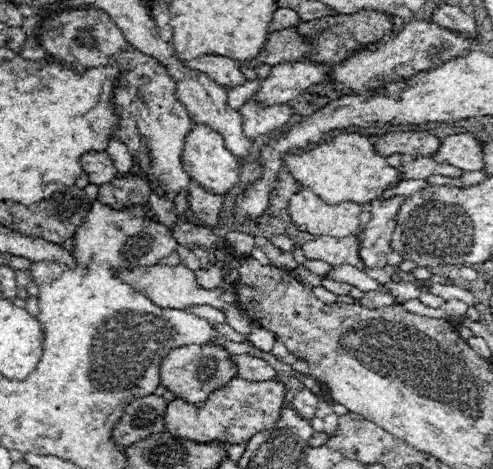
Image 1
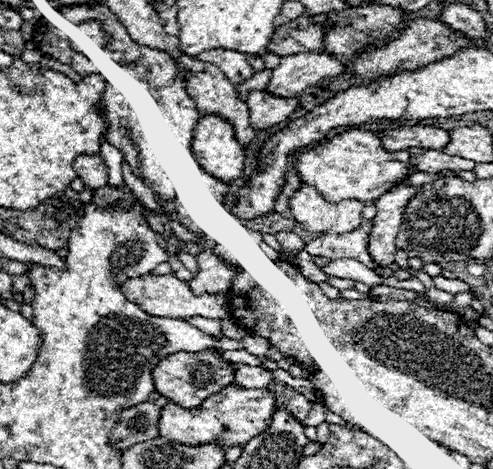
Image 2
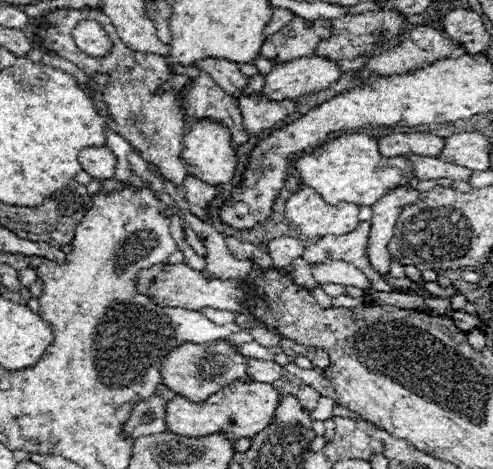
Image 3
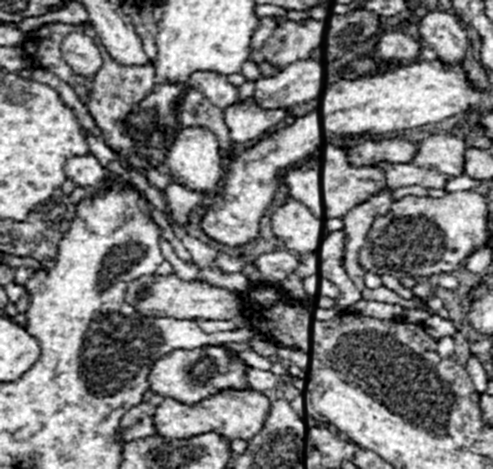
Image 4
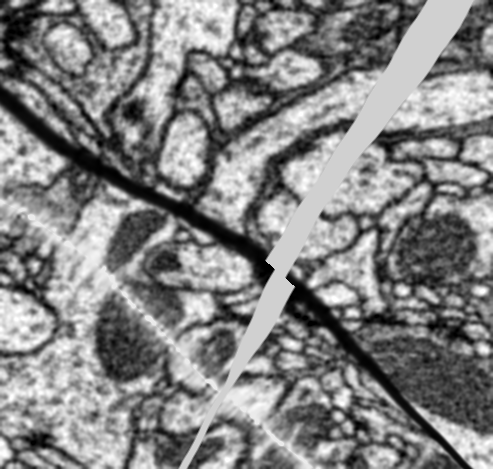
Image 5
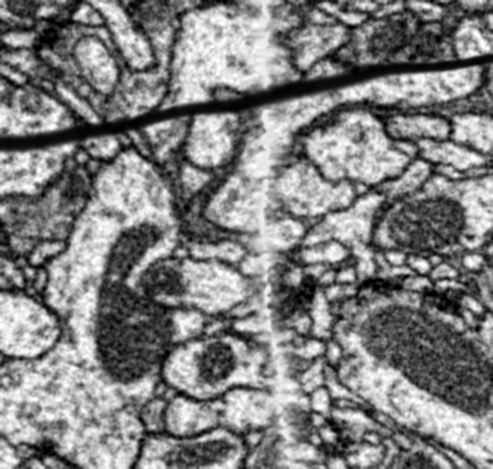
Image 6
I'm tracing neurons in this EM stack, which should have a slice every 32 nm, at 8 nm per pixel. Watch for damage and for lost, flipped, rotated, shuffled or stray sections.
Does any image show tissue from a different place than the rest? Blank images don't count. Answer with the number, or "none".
none

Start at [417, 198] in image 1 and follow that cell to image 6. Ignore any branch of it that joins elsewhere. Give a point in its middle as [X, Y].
[448, 217]

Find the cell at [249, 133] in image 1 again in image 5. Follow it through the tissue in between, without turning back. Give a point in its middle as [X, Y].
[231, 108]

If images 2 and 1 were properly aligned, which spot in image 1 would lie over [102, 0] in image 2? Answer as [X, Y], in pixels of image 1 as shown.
[98, 4]

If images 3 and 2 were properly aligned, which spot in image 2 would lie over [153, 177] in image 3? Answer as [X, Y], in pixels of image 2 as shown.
[143, 186]

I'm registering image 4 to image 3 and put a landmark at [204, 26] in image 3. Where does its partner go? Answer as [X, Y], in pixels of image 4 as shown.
[191, 38]

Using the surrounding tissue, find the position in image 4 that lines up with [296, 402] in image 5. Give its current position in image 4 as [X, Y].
[275, 424]

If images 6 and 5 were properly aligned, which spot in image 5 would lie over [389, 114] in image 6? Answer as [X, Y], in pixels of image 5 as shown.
[399, 140]

